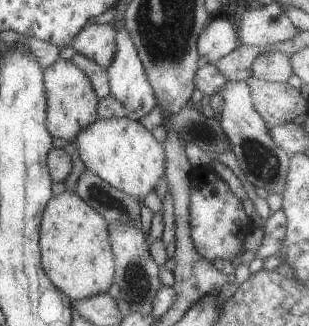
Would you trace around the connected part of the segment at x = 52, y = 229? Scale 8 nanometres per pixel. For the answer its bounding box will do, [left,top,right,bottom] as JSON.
[40,191,116,301]

